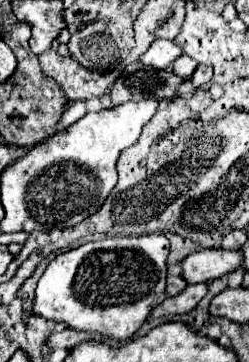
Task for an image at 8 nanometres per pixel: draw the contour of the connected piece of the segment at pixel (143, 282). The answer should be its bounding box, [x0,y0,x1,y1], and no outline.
[32,234,170,340]

